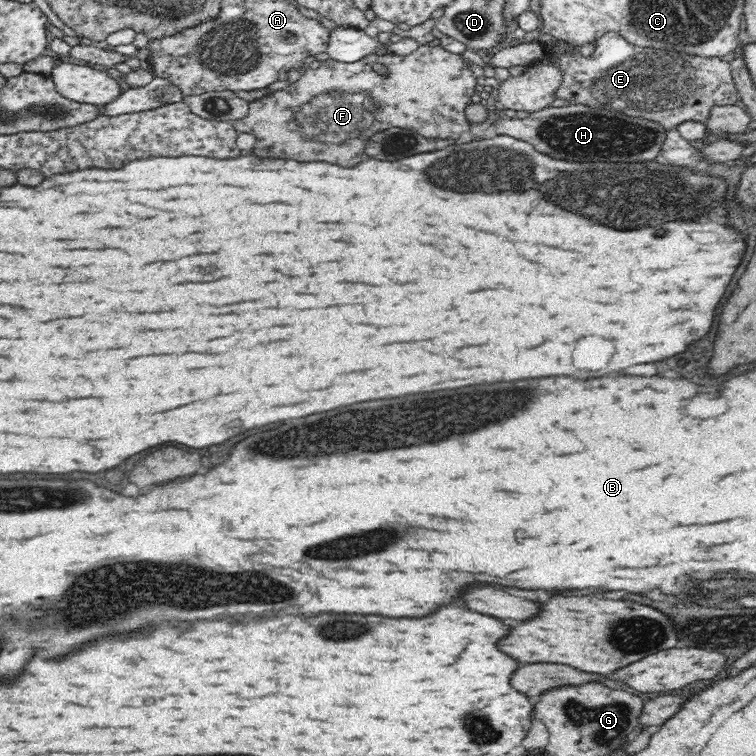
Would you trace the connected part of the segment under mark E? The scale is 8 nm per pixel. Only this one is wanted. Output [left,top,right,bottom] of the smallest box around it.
[540,33,739,129]

